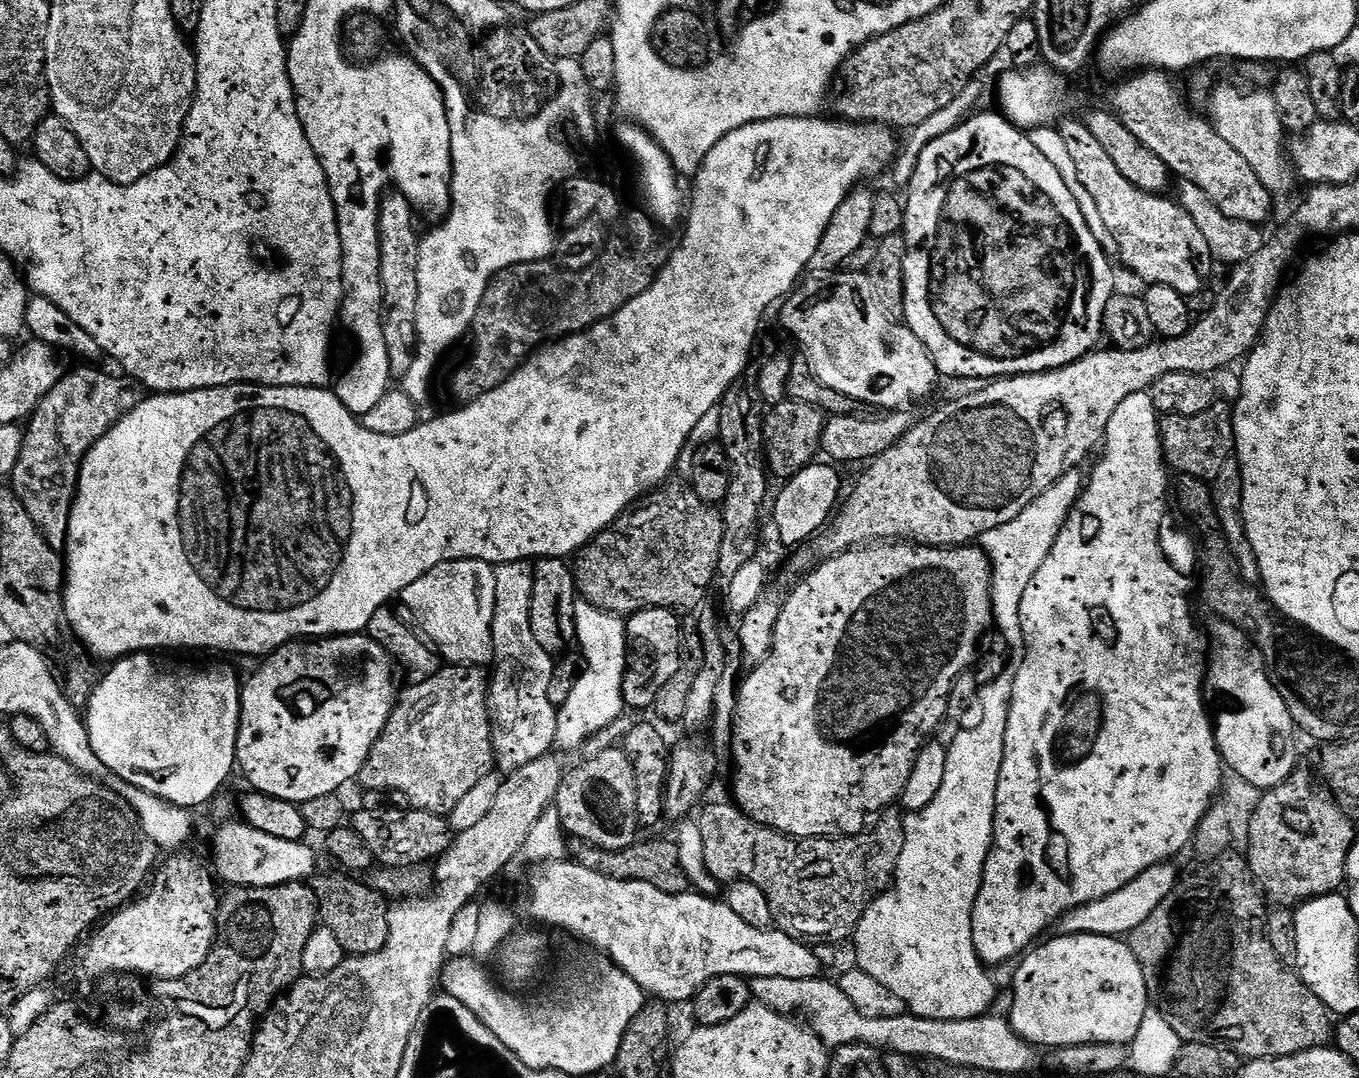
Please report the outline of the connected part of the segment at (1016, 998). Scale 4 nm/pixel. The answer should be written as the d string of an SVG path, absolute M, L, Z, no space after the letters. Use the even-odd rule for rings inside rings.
M1056 934L1053 940L1047 940L1015 965L1016 977L1010 984L1012 1029L1028 1044L1041 1049L1059 1050L1083 1044L1131 1045L1150 1007L1146 978L1131 948L1115 936Z

